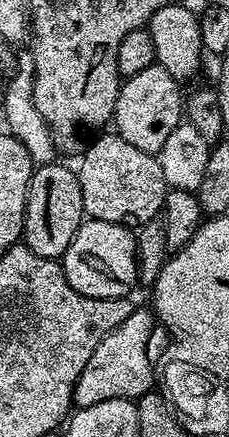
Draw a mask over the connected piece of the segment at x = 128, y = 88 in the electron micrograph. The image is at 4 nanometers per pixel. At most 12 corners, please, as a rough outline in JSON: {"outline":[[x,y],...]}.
{"outline":[[160,64],[121,83],[115,135],[158,154],[182,122],[181,81]]}

